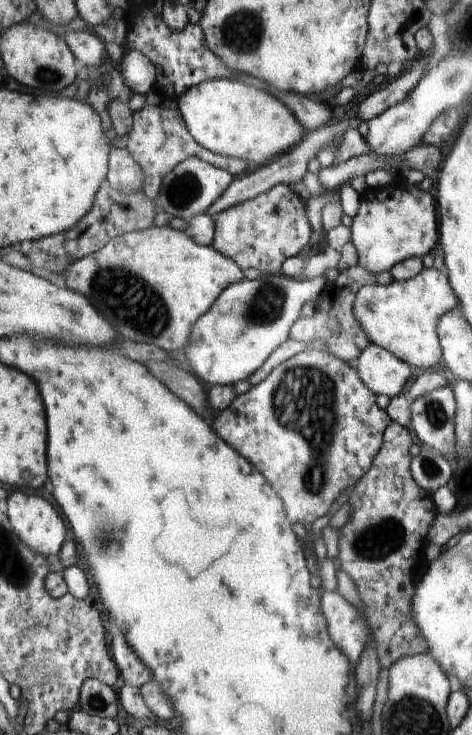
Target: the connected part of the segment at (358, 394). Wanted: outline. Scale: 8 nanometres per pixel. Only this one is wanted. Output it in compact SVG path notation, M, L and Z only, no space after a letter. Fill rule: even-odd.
M310 348L278 364L262 382L238 395L224 410L215 413L210 425L211 429L216 430L216 434L228 443L228 446L232 446L236 452L240 452L246 460L250 460L264 474L264 478L270 482L270 486L284 503L288 520L291 523L301 522L309 527L314 520L328 514L330 506L334 504L334 500L340 496L343 490L346 490L348 486L354 486L363 477L363 474L370 470L374 457L382 446L384 431L390 423L389 414L377 405L377 396L361 381L360 375L352 363L341 361L330 351Z

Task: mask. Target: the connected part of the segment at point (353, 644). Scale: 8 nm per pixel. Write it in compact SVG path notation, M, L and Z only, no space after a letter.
M336 591L322 592L320 608L327 620L330 640L357 666L370 636L366 620Z

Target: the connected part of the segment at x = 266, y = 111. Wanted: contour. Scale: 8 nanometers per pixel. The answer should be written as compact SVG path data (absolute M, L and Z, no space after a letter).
M216 79L193 86L176 102L192 138L210 152L265 165L295 146L303 137L294 113L273 94L242 81Z

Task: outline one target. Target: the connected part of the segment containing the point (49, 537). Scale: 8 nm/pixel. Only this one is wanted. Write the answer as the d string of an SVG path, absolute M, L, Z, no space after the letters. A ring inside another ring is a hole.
M12 492L7 496L7 509L6 512L13 529L26 546L45 557L59 554L64 544L66 526L60 514L46 499L32 496L32 494L24 494L24 492Z

